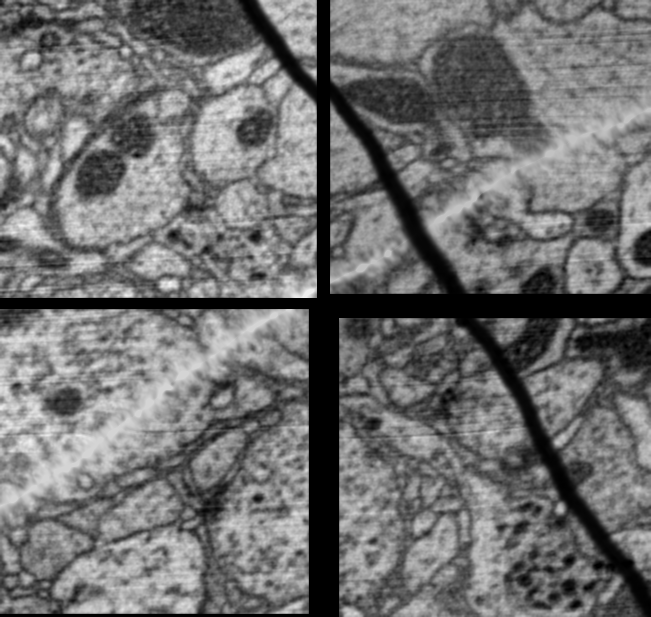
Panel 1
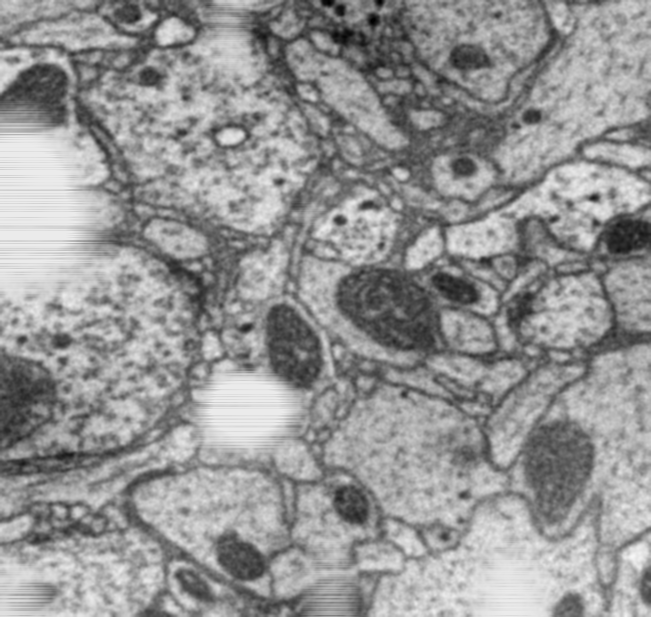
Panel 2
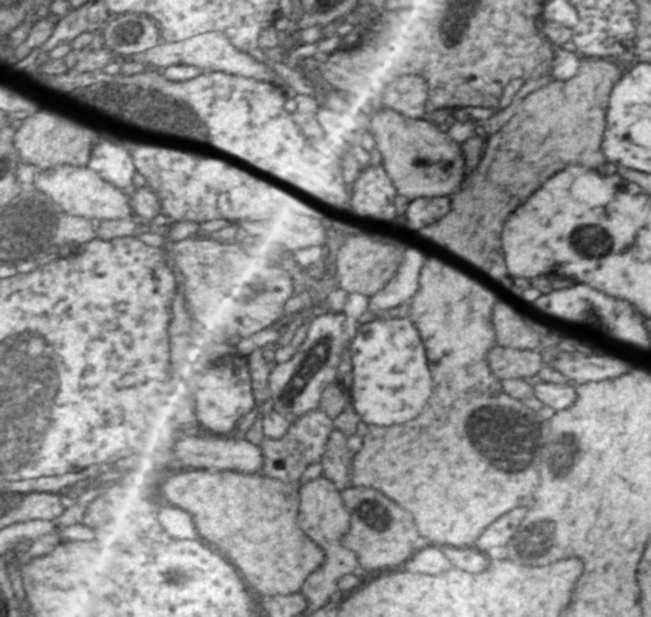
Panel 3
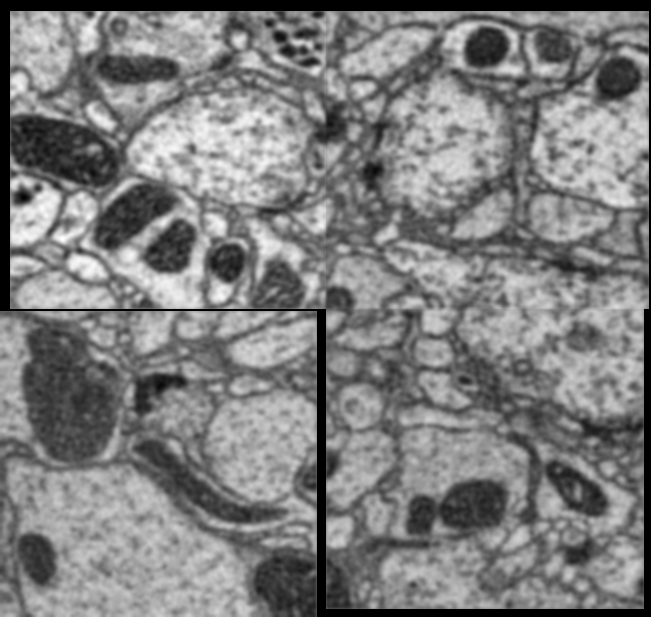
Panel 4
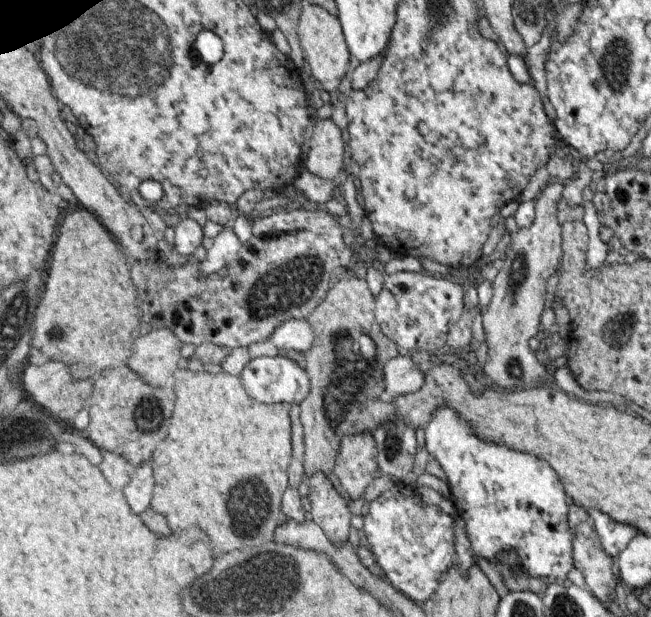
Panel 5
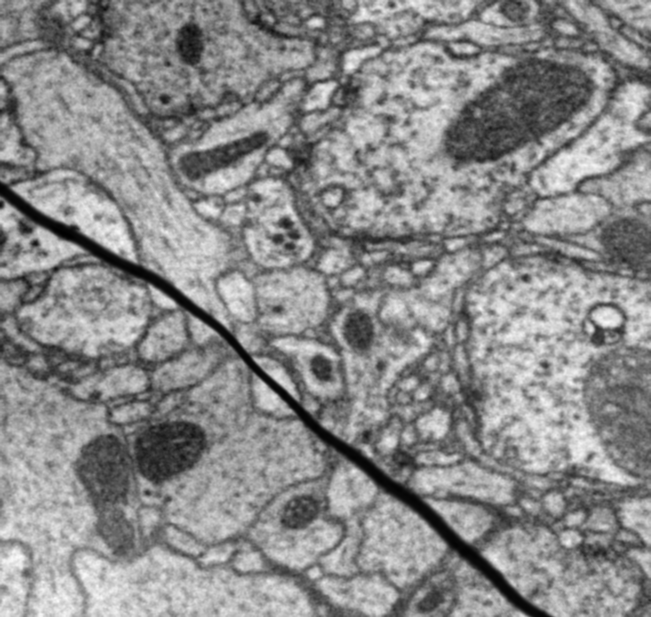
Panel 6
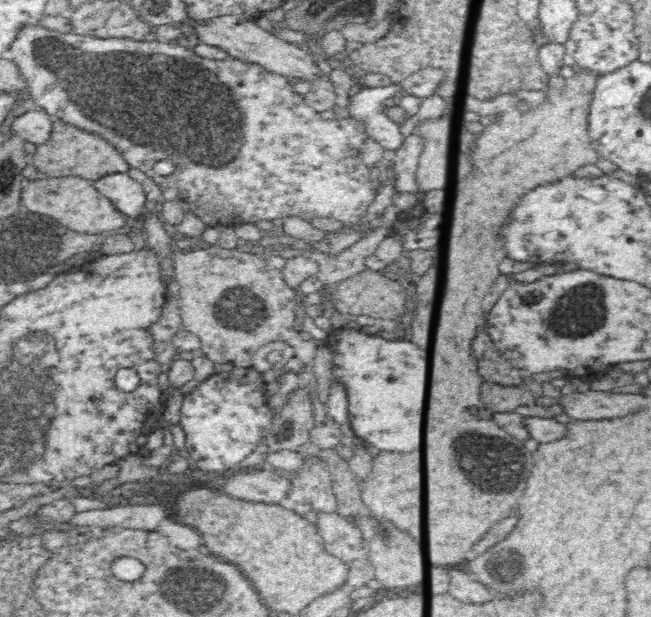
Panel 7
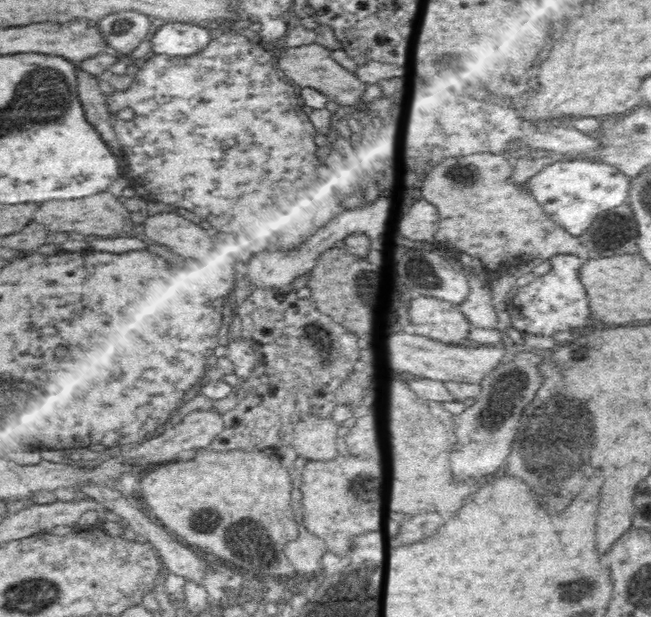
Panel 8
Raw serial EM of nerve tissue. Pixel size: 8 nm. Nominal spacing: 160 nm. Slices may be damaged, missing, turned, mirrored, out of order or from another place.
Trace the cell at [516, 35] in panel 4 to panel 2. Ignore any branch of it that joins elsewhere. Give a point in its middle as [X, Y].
[172, 31]

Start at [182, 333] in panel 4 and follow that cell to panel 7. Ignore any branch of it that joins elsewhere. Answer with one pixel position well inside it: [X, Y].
[492, 366]

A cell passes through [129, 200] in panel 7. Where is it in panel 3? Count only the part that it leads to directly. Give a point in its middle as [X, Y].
[112, 162]

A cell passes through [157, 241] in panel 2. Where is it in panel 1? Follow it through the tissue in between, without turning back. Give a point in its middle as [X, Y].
[212, 462]

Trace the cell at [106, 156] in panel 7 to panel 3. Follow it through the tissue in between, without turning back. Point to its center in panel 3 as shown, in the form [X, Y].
[59, 134]

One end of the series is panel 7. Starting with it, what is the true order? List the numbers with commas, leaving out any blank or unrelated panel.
7, 3, 6, 5, 2, 8, 1, 4

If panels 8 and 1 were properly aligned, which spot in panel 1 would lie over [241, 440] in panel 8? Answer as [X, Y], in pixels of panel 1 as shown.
[173, 220]

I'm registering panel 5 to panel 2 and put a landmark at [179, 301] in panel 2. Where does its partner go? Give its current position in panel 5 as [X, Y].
[276, 170]

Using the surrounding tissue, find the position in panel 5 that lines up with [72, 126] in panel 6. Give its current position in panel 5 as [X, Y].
[596, 462]

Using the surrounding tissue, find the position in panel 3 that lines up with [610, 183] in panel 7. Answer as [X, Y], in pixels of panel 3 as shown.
[616, 184]

